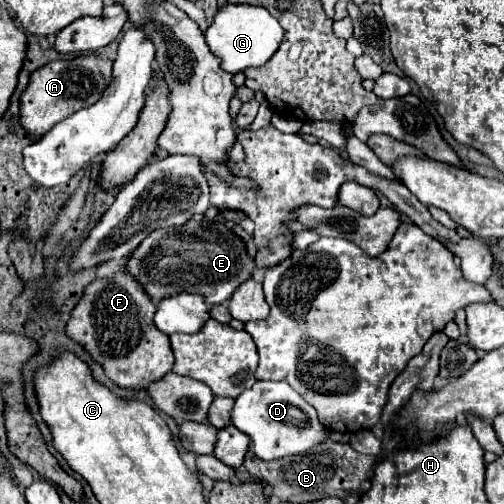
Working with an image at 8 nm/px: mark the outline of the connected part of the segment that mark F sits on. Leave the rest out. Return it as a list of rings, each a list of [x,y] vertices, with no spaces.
[[[120,272],[110,280],[94,280],[86,286],[82,300],[72,310],[66,324],[66,334],[80,344],[106,372],[106,376],[120,388],[146,390],[152,382],[162,380],[172,366],[174,354],[170,338],[154,326],[156,304],[152,304],[132,276]]]

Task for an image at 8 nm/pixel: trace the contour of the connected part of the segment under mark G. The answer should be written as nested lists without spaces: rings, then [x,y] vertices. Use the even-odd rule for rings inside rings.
[[[226,2],[216,10],[216,16],[206,30],[206,40],[210,48],[220,56],[222,68],[230,74],[236,74],[250,66],[264,66],[278,52],[284,40],[284,30],[278,20],[262,6]]]

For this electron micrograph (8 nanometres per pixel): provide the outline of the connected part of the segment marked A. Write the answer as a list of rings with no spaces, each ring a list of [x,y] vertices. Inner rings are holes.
[[[100,54],[76,56],[72,60],[58,60],[38,68],[30,76],[30,84],[20,96],[22,128],[32,138],[44,136],[44,132],[48,132],[52,124],[58,124],[60,120],[64,120],[64,116],[70,116],[80,108],[92,106],[102,96],[104,88],[110,84],[110,76],[112,76],[112,60]]]

